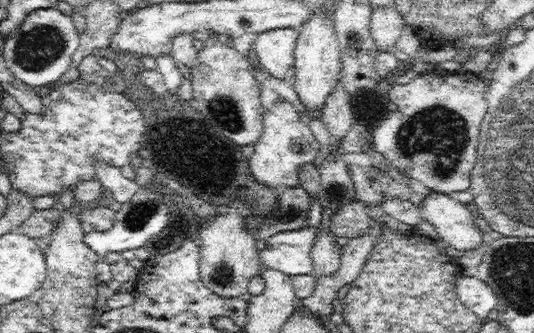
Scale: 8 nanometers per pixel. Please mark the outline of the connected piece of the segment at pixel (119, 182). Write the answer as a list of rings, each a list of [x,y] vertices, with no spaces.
[[[97,162],[95,175],[106,191],[112,193],[112,201],[120,204],[129,203],[135,197],[135,192],[140,188],[134,180],[123,176],[121,168]]]

